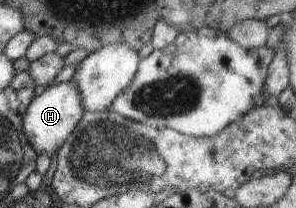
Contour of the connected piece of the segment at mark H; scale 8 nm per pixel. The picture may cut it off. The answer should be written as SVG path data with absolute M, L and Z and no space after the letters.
M73 79L51 85L31 100L27 106L25 115L21 121L21 129L25 136L25 141L31 145L31 149L35 151L35 155L46 155L51 157L57 148L61 147L65 138L75 129L75 125L81 115L83 115L83 107L81 107L81 95L77 91L77 85L73 83Z

